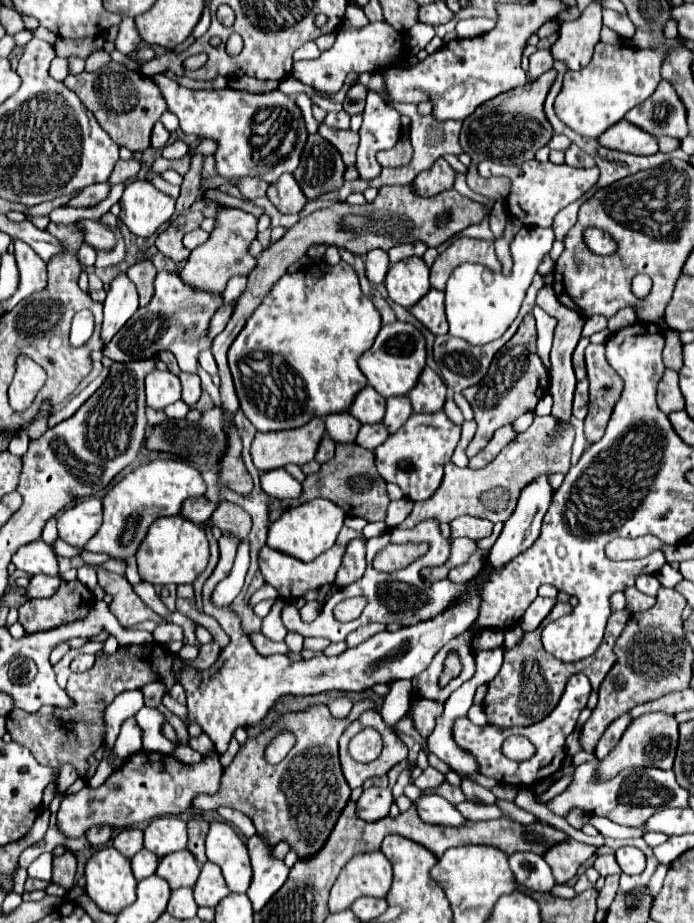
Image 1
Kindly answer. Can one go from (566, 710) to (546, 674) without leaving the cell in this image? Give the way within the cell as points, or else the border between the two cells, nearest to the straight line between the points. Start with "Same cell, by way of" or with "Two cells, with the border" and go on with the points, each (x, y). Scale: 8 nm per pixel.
Two cells, with the border (487, 723), (500, 726), (500, 728), (509, 728), (526, 727), (541, 722), (556, 708), (568, 680), (574, 674), (584, 673), (589, 678), (593, 691)

